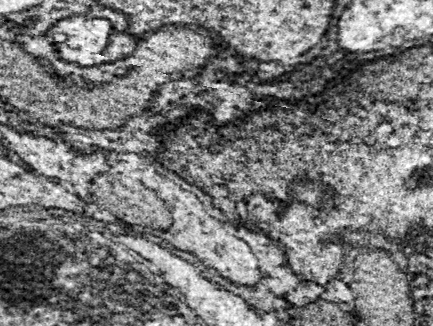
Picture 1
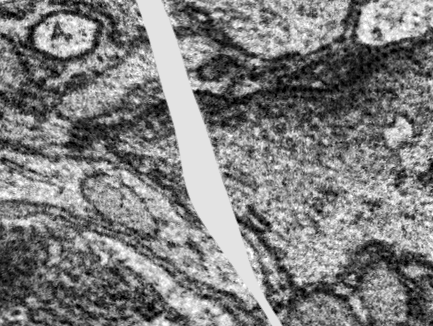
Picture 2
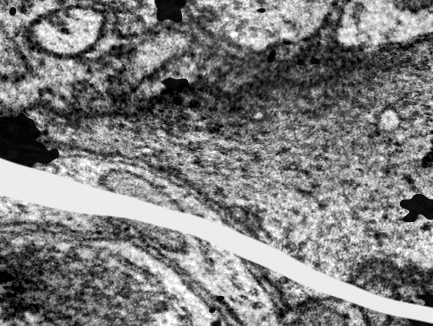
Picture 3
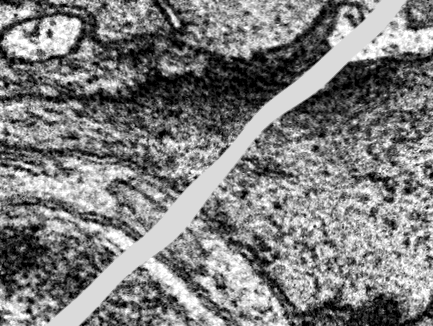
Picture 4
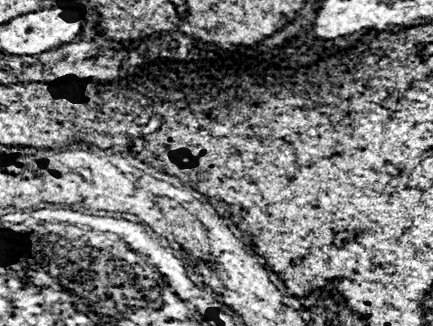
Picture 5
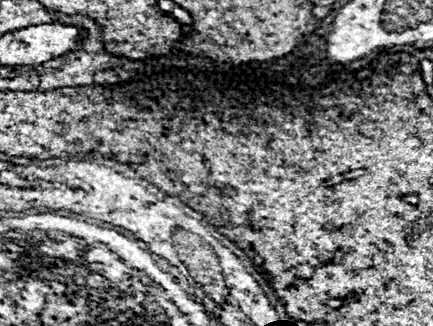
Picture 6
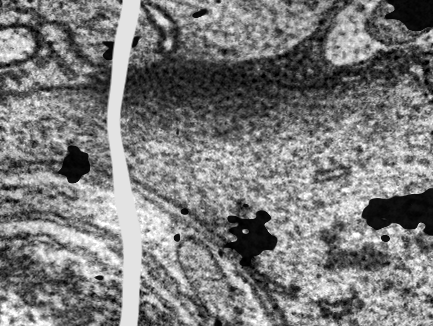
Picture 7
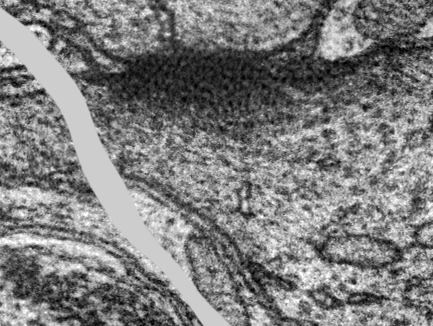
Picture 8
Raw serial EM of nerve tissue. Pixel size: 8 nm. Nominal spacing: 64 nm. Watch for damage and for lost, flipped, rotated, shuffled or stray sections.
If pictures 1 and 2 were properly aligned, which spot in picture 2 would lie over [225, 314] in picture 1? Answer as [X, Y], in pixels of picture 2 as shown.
[213, 313]

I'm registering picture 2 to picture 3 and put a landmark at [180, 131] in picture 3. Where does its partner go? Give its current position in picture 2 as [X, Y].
[168, 135]

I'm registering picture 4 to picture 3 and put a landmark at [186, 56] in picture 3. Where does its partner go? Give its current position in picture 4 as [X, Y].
[175, 59]

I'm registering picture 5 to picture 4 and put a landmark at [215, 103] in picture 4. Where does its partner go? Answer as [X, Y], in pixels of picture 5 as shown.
[214, 88]

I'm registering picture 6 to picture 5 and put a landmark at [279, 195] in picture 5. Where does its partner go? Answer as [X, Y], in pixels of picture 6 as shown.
[294, 219]

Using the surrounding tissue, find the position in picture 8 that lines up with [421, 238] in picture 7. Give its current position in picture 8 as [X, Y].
[421, 232]

